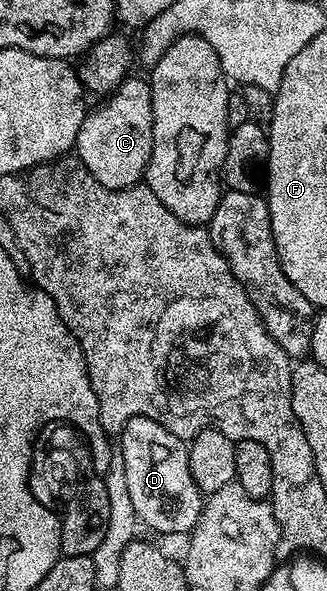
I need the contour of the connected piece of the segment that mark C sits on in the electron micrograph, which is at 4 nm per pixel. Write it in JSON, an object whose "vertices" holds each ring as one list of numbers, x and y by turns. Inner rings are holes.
{"vertices":[[131,75,98,109,87,111,76,145,77,159,105,188,133,188,146,175,152,154,152,94,149,79]]}

